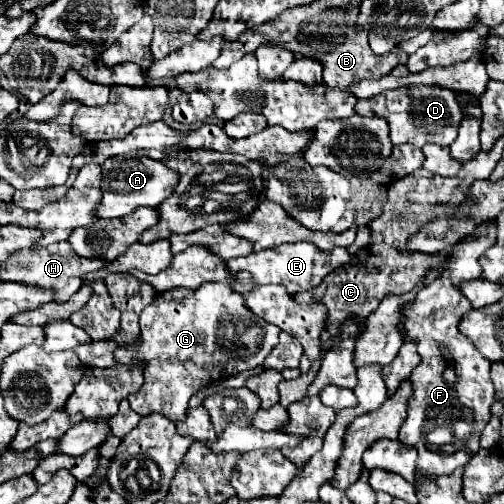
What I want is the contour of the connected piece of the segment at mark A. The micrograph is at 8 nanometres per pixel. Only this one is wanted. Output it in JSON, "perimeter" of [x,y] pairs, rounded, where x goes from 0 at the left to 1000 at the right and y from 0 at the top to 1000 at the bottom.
{"perimeter":[[[212,315],[204,323],[204,363],[200,363],[200,379],[204,379],[204,395],[188,419],[192,431],[248,431],[252,423],[264,423],[272,411],[312,411],[319,399],[327,399],[347,367],[355,363],[355,347],[339,335],[331,335],[331,327],[323,319],[308,319],[308,315]]]}

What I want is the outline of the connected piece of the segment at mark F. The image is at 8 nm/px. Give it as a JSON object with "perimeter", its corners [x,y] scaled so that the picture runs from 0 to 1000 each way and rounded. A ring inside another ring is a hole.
{"perimeter":[[[982,435],[962,438],[927,470],[927,478],[911,482],[895,518],[879,534],[879,542],[851,565],[843,565],[815,601],[796,609],[792,661],[800,677],[827,681],[827,696],[839,708],[835,720],[815,740],[819,784],[812,792],[808,831],[792,851],[792,875],[800,883],[819,883],[823,891],[847,895],[847,903],[831,903],[827,923],[839,938],[855,938],[855,946],[899,938],[911,923],[923,923],[950,895],[954,847],[974,831],[970,808],[982,800],[982,772],[970,752],[974,720],[942,692],[942,685],[919,669],[907,653],[911,629],[935,617],[935,601],[911,581],[915,558],[950,554],[958,534],[950,526],[950,510],[986,478]],[[887,847],[895,855],[895,875],[883,883],[867,883],[851,875],[855,859]]]}

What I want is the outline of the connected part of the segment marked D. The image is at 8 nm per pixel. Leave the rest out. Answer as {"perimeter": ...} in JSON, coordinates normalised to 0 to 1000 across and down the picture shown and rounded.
{"perimeter":[[[867,169],[792,173],[784,181],[760,181],[736,196],[712,196],[704,208],[704,220],[724,232],[764,236],[776,256],[772,276],[780,288],[815,284],[827,292],[839,292],[843,284],[863,284],[879,292],[895,288],[895,280],[903,280],[911,240],[919,236],[903,185]]]}

